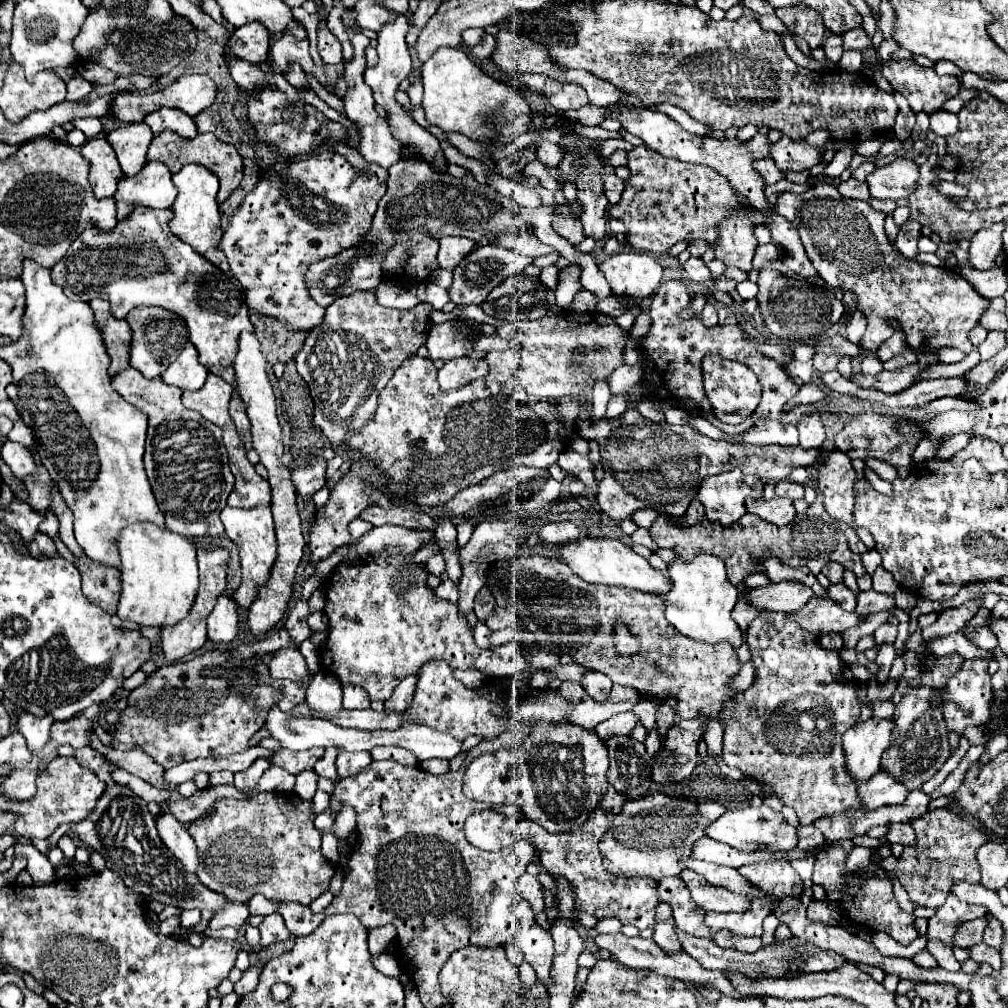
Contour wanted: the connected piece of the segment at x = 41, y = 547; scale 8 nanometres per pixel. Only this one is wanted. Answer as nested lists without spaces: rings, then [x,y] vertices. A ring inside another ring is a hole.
[[[42,532],[36,536],[34,542],[26,544],[26,546],[28,546],[28,552],[30,552],[32,556],[36,556],[36,558],[54,558],[54,556],[56,556],[56,546],[54,546],[54,542],[52,542],[46,534],[42,534]]]

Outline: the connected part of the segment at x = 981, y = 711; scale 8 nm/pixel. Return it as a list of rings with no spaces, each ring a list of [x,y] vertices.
[[[966,660],[964,666],[948,680],[948,702],[942,708],[948,732],[956,732],[962,736],[966,726],[986,726],[990,718],[990,708],[994,706],[990,674],[986,670],[984,660]]]

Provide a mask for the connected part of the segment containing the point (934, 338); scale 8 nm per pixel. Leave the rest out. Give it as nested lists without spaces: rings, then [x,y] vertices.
[[[816,182],[812,184],[810,190],[802,192],[802,194],[778,194],[774,210],[780,212],[788,222],[796,224],[796,230],[802,238],[802,244],[806,248],[806,254],[812,262],[812,266],[816,268],[818,276],[832,288],[838,288],[842,292],[852,292],[856,294],[856,308],[861,311],[865,317],[868,326],[866,326],[866,334],[862,336],[860,346],[868,352],[876,352],[878,346],[892,336],[892,324],[900,322],[904,334],[906,334],[906,342],[914,352],[924,352],[924,354],[932,354],[938,348],[950,346],[950,348],[958,348],[962,352],[970,352],[972,350],[972,342],[968,338],[968,332],[980,322],[980,316],[988,310],[990,300],[980,296],[956,270],[948,268],[948,272],[944,268],[938,266],[930,266],[930,264],[922,264],[916,260],[908,260],[904,258],[894,244],[888,242],[886,232],[884,232],[884,212],[874,210],[868,202],[864,200],[852,200],[846,198],[838,192],[838,188],[834,184],[828,182]]]

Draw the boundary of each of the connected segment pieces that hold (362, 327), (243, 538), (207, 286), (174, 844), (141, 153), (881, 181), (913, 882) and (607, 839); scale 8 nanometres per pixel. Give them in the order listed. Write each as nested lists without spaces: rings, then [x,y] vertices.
[[[374,290],[352,292],[350,296],[336,298],[326,308],[322,324],[316,326],[316,330],[308,332],[304,348],[296,354],[294,362],[300,376],[310,388],[310,396],[314,398],[314,424],[328,436],[334,446],[346,446],[348,434],[352,434],[352,430],[358,430],[376,410],[378,392],[388,384],[400,362],[416,354],[420,346],[424,346],[428,330],[432,326],[430,312],[430,304],[418,304],[412,310],[394,310],[378,304]]]
[[[226,506],[220,512],[220,520],[226,528],[226,536],[238,546],[240,550],[240,564],[242,564],[242,584],[234,592],[234,600],[250,608],[252,598],[256,598],[256,588],[266,582],[268,570],[276,558],[276,536],[274,536],[274,522],[270,514],[270,506],[254,506],[254,508],[232,508]]]
[[[134,208],[134,212],[120,220],[112,230],[88,228],[84,230],[70,246],[68,254],[76,250],[76,270],[68,268],[52,268],[52,278],[56,284],[64,288],[70,298],[80,298],[90,302],[92,298],[102,298],[112,304],[112,314],[122,320],[138,306],[160,306],[174,312],[182,318],[190,332],[190,342],[196,346],[200,354],[200,362],[208,368],[208,372],[220,374],[236,388],[236,374],[232,370],[232,358],[236,356],[236,338],[242,330],[252,330],[248,320],[248,306],[244,302],[244,292],[236,278],[218,270],[212,262],[208,262],[202,254],[196,254],[190,244],[182,242],[178,236],[170,232],[168,222],[174,216],[170,208],[152,210],[152,208]]]
[[[160,804],[160,814],[156,818],[156,826],[158,826],[158,834],[162,838],[162,842],[170,848],[170,852],[184,864],[184,868],[192,874],[198,872],[200,860],[198,860],[198,852],[196,852],[196,844],[192,842],[192,836],[184,830],[184,826],[170,814],[166,804]]]
[[[144,122],[124,124],[116,130],[110,130],[106,134],[106,140],[112,144],[122,172],[126,176],[134,176],[146,164],[146,152],[152,142],[152,130]]]
[[[898,158],[884,168],[876,168],[868,174],[866,184],[870,188],[870,196],[876,200],[900,200],[908,198],[916,190],[918,180],[918,164],[906,158]]]
[[[938,808],[932,810],[930,816],[924,816],[912,824],[916,830],[916,848],[904,848],[902,858],[896,860],[894,856],[884,858],[882,866],[894,868],[898,880],[902,882],[904,890],[908,892],[910,900],[918,906],[940,908],[950,892],[950,886],[966,880],[976,884],[980,880],[980,872],[976,870],[976,850],[988,842],[988,836],[974,828],[966,818],[956,814],[952,808]]]
[[[664,792],[648,794],[642,800],[632,800],[622,806],[614,818],[614,826],[600,840],[600,854],[606,870],[616,876],[646,876],[660,880],[682,872],[680,858],[688,858],[692,842],[704,836],[708,820],[698,814],[694,800],[674,800]]]

